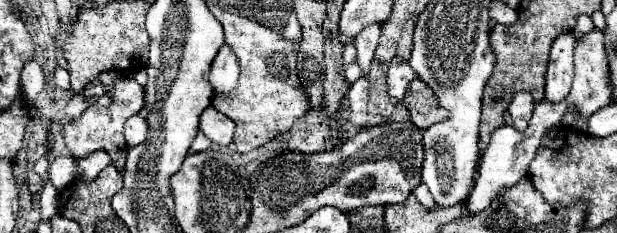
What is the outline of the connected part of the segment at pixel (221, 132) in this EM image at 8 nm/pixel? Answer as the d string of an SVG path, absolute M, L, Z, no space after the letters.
M206 107L200 115L200 131L218 145L230 145L234 137L234 123L226 115L220 115L214 107Z

